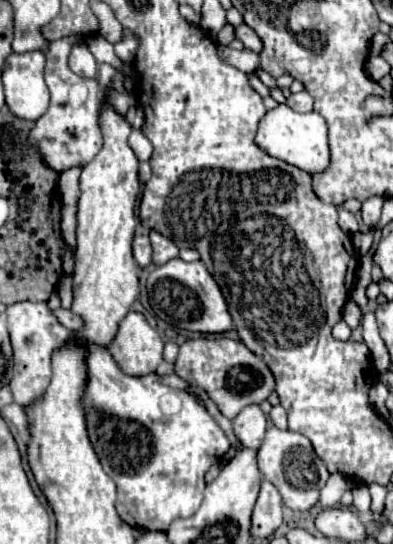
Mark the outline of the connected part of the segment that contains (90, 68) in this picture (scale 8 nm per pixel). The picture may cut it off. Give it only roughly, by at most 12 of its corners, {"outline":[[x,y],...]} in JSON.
{"outline":[[85,45],[69,55],[73,73],[93,79],[97,61]]}

